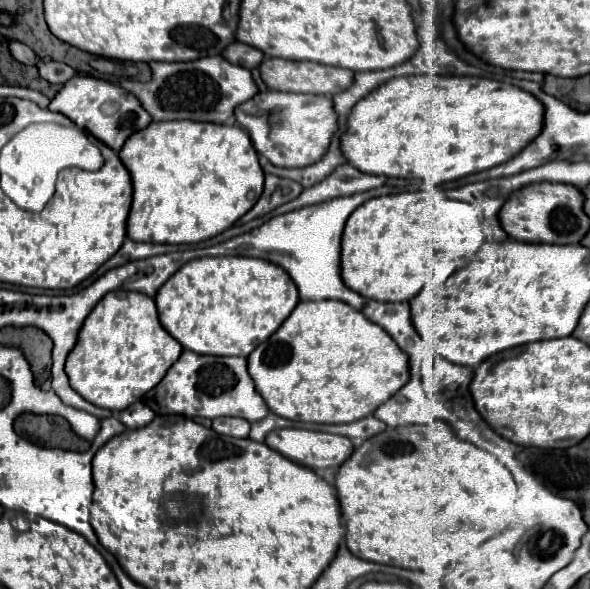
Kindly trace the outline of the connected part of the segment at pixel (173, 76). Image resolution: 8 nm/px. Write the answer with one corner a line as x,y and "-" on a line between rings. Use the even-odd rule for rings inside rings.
224,56
216,58
198,58
196,62
152,62
152,80
134,82
122,80
128,92
138,94
144,108
152,114
156,122
160,120
198,120
226,124
234,118
234,108
242,102
248,102
258,94
258,86
252,78
252,72
228,62

